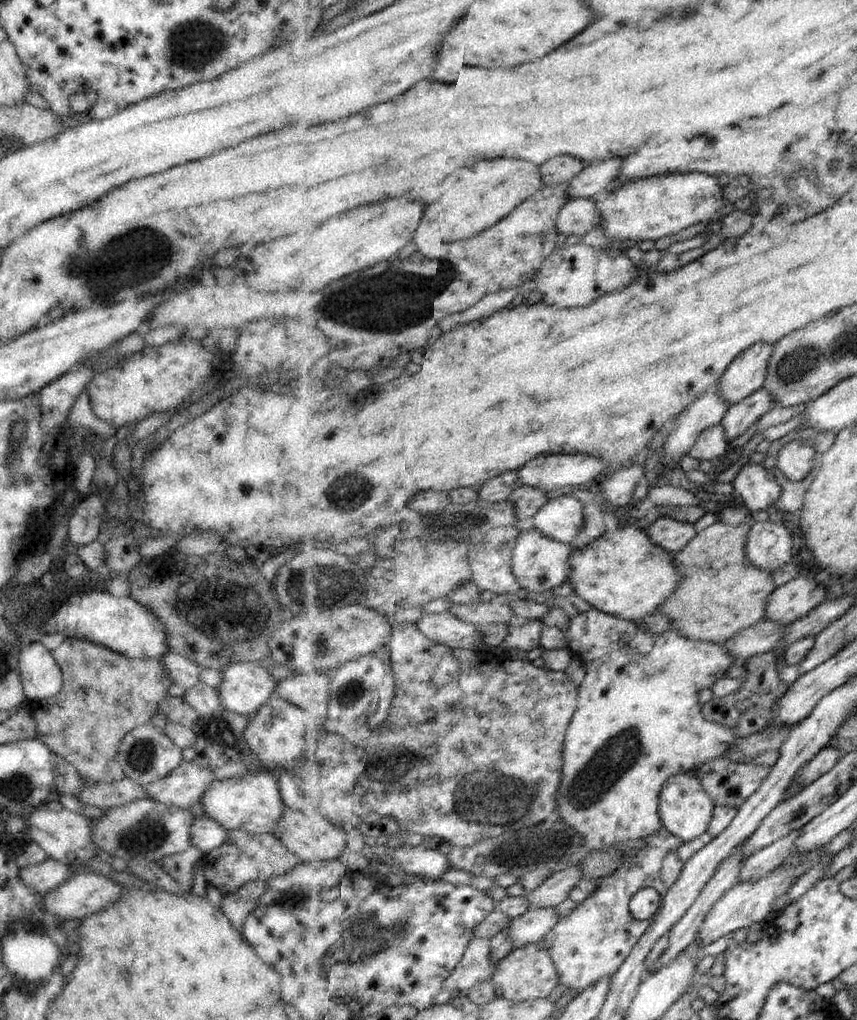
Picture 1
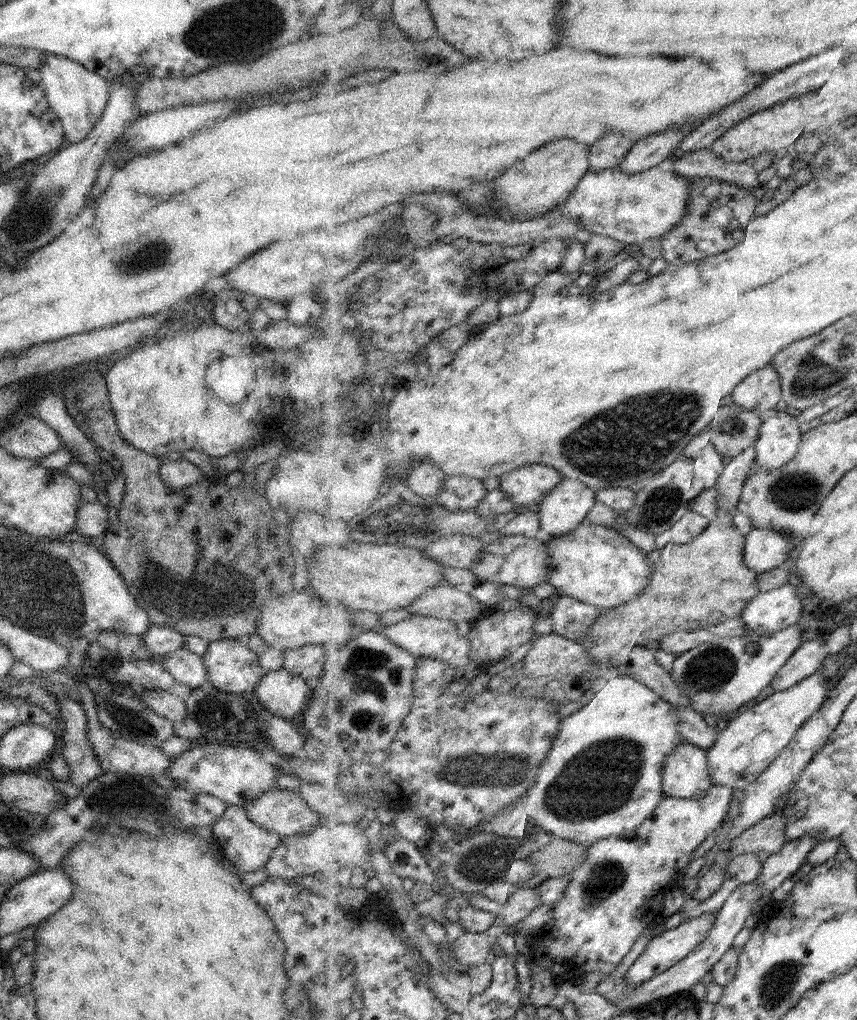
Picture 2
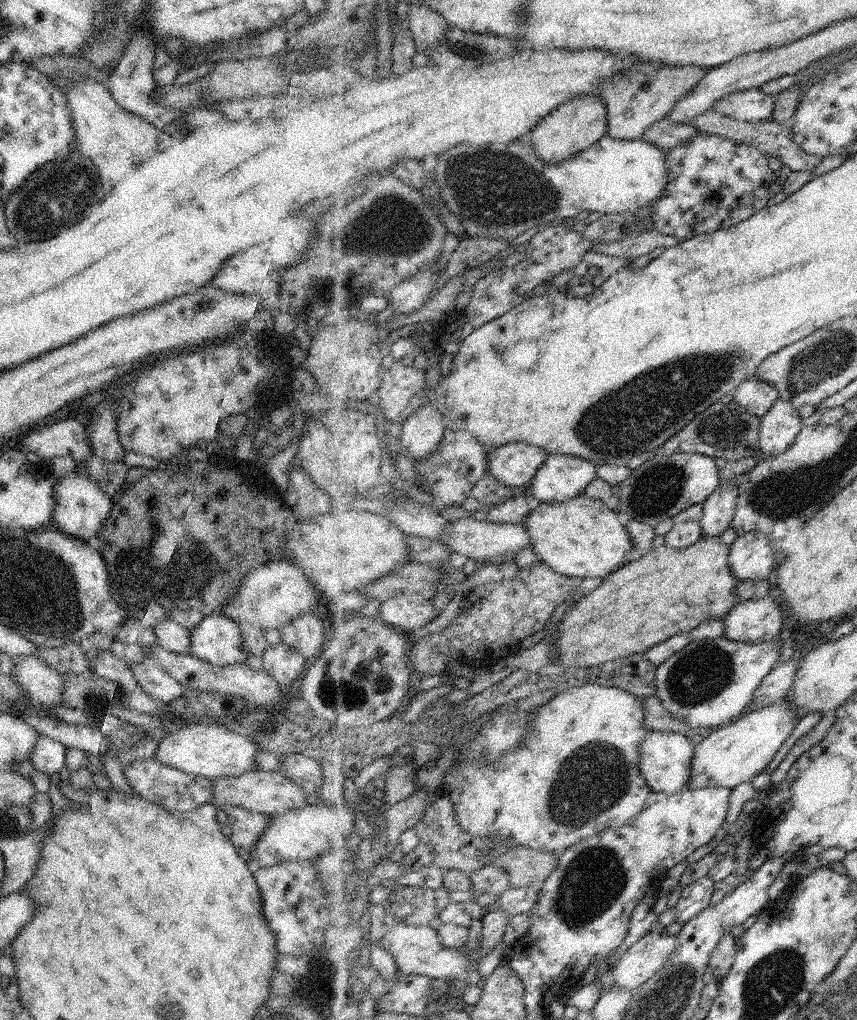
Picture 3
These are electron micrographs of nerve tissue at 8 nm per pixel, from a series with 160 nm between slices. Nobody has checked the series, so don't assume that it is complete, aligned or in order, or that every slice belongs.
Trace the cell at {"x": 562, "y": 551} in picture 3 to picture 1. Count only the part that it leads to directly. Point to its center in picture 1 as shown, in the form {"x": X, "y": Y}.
{"x": 624, "y": 573}

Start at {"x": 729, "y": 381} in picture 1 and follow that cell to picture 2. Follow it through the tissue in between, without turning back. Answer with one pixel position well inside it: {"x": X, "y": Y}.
{"x": 761, "y": 392}

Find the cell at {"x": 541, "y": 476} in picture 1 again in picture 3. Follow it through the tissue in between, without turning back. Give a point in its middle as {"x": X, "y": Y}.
{"x": 515, "y": 465}

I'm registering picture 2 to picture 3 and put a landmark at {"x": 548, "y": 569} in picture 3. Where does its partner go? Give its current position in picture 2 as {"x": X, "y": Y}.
{"x": 541, "y": 590}

